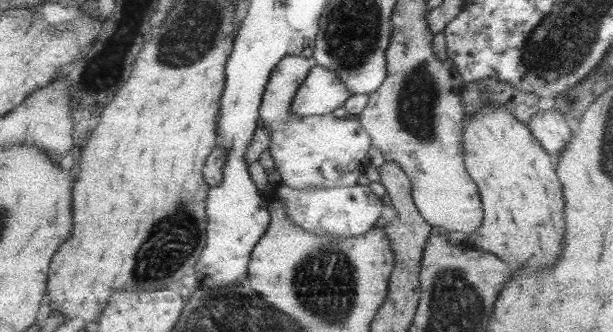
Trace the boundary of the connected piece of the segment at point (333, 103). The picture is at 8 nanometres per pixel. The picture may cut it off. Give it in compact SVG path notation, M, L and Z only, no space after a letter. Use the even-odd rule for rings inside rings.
M317 64L310 69L290 110L298 116L331 114L343 107L353 94L337 73Z

